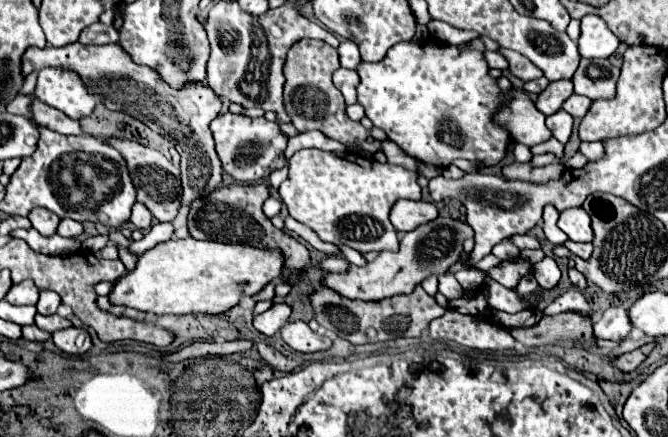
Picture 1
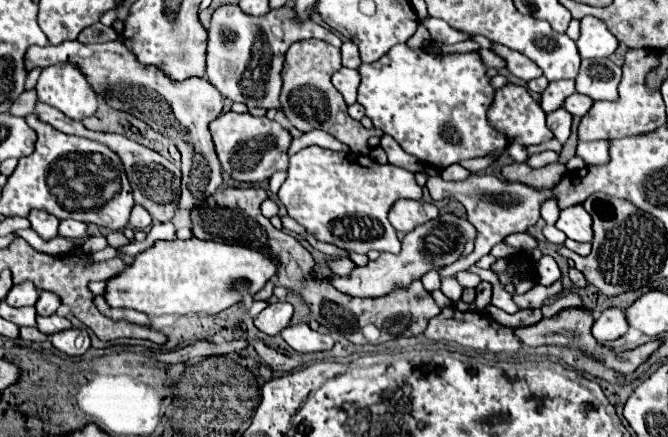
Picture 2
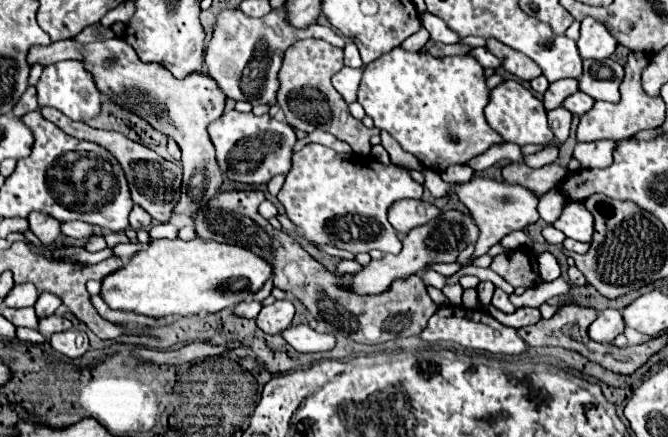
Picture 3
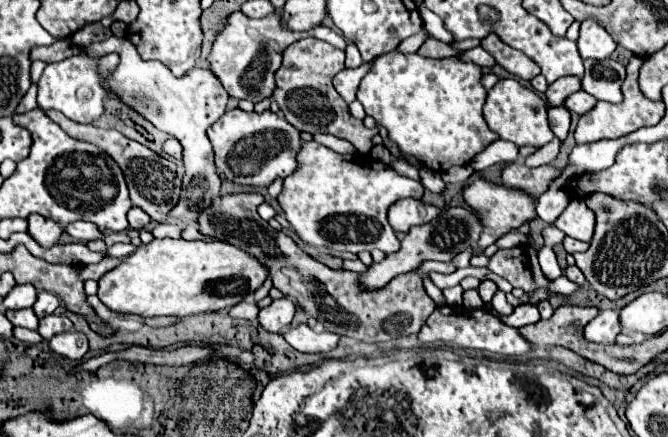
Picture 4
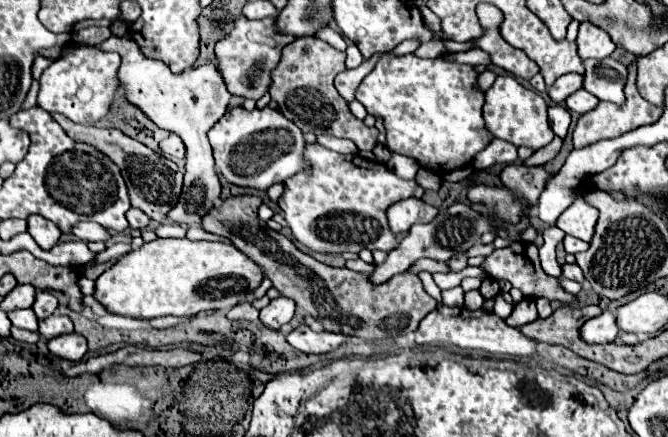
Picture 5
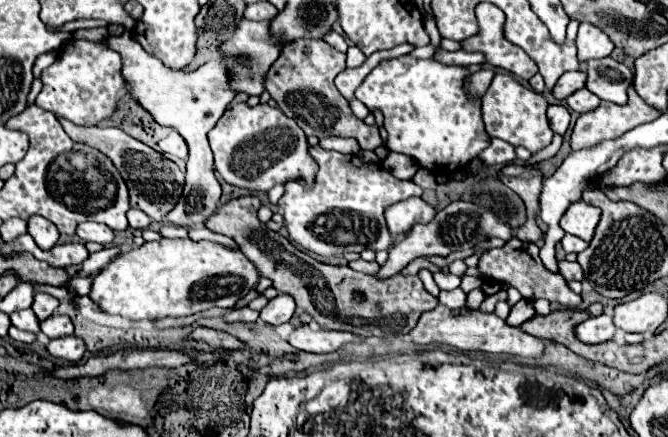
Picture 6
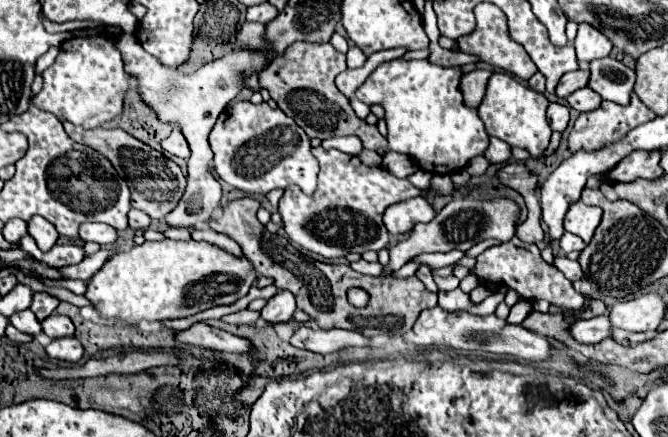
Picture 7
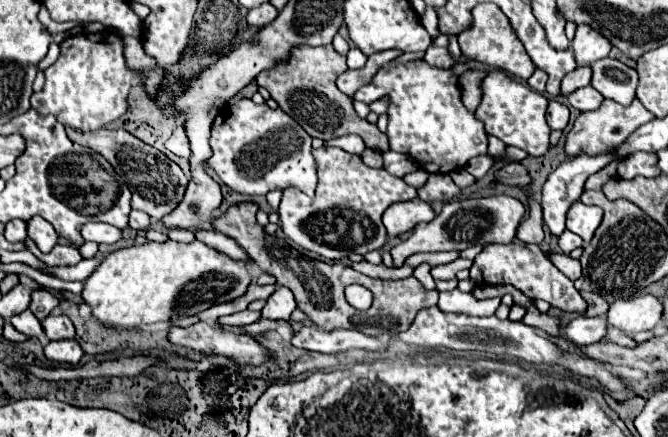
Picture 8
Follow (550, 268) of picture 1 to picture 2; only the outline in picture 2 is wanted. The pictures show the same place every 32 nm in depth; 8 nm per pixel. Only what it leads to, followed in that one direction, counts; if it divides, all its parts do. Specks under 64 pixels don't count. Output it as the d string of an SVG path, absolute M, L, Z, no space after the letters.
M542 256L536 262L536 274L538 274L540 284L548 286L548 284L552 284L552 282L556 282L560 278L560 268L558 268L556 261L544 261L542 258L548 258L548 256Z

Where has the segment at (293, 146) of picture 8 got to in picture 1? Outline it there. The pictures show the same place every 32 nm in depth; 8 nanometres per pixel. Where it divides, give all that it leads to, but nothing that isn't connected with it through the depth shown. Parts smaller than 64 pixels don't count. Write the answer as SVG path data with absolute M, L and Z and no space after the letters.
M226 112L210 124L210 130L214 134L216 152L222 168L238 182L262 182L272 174L272 170L286 166L284 148L288 144L288 136L280 130L278 122Z

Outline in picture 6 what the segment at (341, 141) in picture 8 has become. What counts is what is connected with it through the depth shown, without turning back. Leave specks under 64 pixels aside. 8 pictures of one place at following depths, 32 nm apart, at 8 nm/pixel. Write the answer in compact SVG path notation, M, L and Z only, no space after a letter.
M322 138L320 146L326 150L338 150L342 154L358 154L360 152L360 144L356 144L356 140L348 140L348 138Z

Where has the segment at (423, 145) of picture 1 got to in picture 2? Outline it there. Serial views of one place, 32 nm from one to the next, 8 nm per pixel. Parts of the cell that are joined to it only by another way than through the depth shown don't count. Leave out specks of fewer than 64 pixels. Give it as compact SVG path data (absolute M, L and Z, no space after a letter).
M398 44L380 60L372 64L362 64L358 68L362 76L358 88L358 102L364 106L366 116L374 122L376 128L390 134L402 146L404 152L416 156L422 164L436 170L444 170L460 160L484 156L492 150L502 150L508 144L506 138L496 132L486 120L486 108L492 104L494 88L490 86L486 66L480 62L478 54L468 52L434 56L424 50L426 48L412 50L406 44Z

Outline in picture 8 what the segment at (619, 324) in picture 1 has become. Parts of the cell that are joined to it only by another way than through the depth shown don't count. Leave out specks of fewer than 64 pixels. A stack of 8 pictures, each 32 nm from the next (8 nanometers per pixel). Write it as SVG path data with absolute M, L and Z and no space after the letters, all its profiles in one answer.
M576 316L570 320L564 328L564 338L566 342L572 342L576 346L588 346L596 344L604 338L606 334L606 320L604 318L586 318L586 316Z

